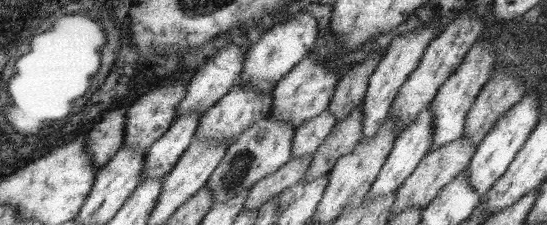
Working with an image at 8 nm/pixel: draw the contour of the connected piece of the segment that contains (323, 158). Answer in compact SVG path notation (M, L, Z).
M363 104L355 107L349 117L333 126L331 133L319 149L313 154L309 168L304 174L304 180L319 178L336 165L339 158L349 155L359 144L363 136Z

